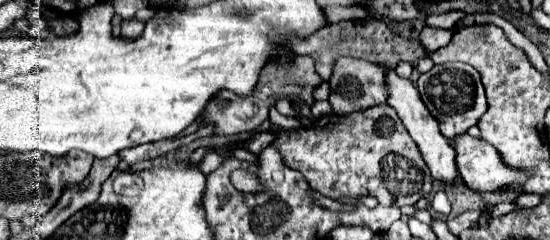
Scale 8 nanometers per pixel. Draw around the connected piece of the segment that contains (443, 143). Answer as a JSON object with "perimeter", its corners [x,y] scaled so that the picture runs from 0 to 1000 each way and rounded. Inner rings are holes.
{"perimeter":[[[696,283],[696,292],[704,300],[704,375],[707,375],[704,433],[711,433],[711,442],[722,458],[722,475],[725,475],[725,492],[733,500],[740,550],[744,550],[747,575],[758,592],[762,633],[765,633],[765,650],[773,658],[773,675],[776,675],[776,692],[780,692],[780,708],[784,708],[784,733],[787,733],[791,750],[802,750],[802,758],[813,758],[813,767],[824,758],[824,750],[831,742],[827,625],[820,617],[820,583],[813,583],[813,575],[798,550],[798,500],[791,500],[791,483],[787,483],[784,467],[776,467],[776,450],[773,450],[773,433],[769,433],[769,417],[765,417],[765,400],[762,400],[762,383],[758,383],[758,367],[755,367],[744,333],[722,317],[711,283]]]}

